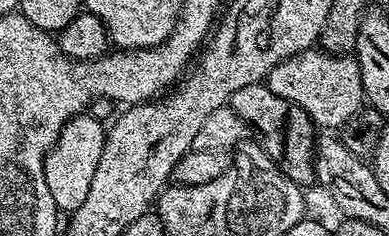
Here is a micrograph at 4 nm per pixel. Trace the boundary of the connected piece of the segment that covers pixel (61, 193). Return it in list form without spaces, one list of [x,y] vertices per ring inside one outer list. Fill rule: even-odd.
[[[83,112],[66,124],[54,146],[46,153],[44,180],[59,211],[73,212],[84,204],[88,188],[92,188],[92,176],[96,176],[96,164],[100,164],[100,152],[104,152],[106,132],[107,127],[103,123]]]

